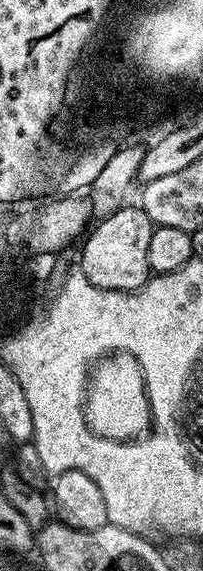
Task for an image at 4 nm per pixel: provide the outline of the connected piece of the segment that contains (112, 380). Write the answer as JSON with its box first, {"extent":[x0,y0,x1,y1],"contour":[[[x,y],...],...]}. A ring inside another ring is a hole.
{"extent":[84,352,151,440],"contour":[[[117,352],[99,360],[89,372],[84,416],[90,429],[108,440],[140,438],[151,428],[151,411],[140,363],[132,354]]]}

